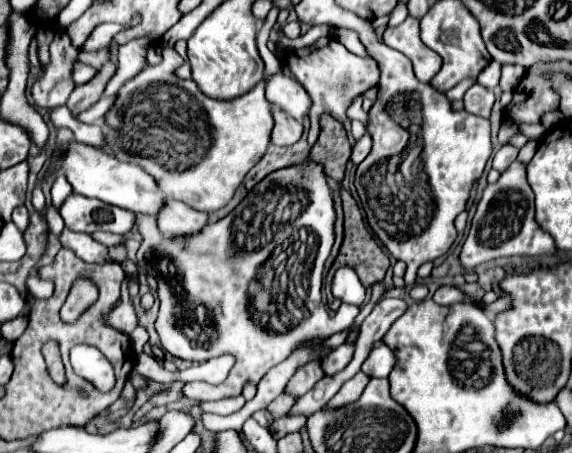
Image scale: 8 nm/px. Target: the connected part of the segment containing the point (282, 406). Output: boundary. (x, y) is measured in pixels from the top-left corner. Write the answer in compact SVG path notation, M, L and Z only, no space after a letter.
M286 393L280 394L270 405L267 409L272 413L274 418L280 418L285 416L294 403L297 401L297 397L292 397L292 395L288 395Z

